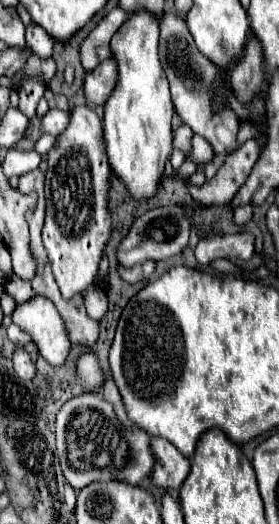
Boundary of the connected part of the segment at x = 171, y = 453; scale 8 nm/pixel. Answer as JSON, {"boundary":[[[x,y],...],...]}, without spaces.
{"boundary":[[[152,438],[152,454],[156,458],[152,482],[168,492],[178,492],[190,472],[190,460],[162,438]]]}

